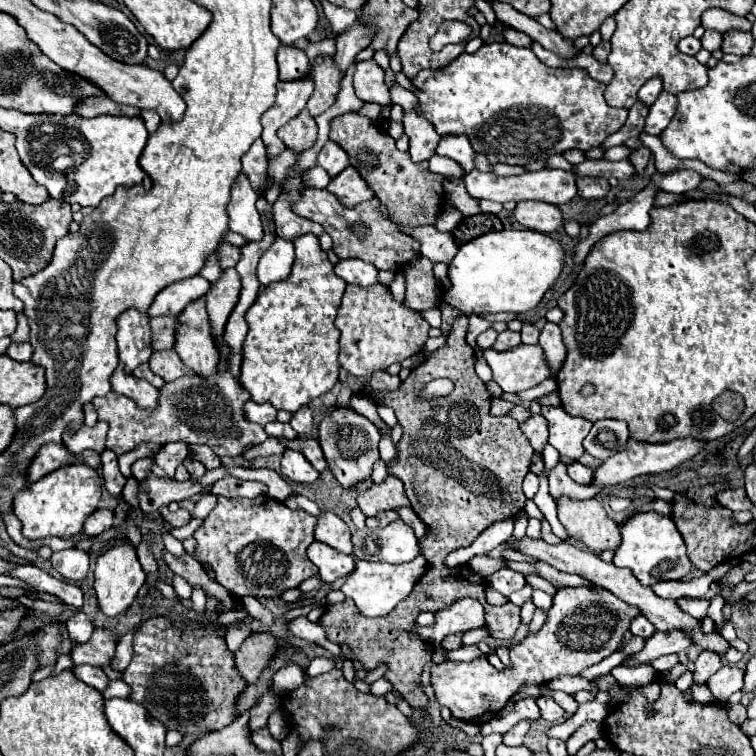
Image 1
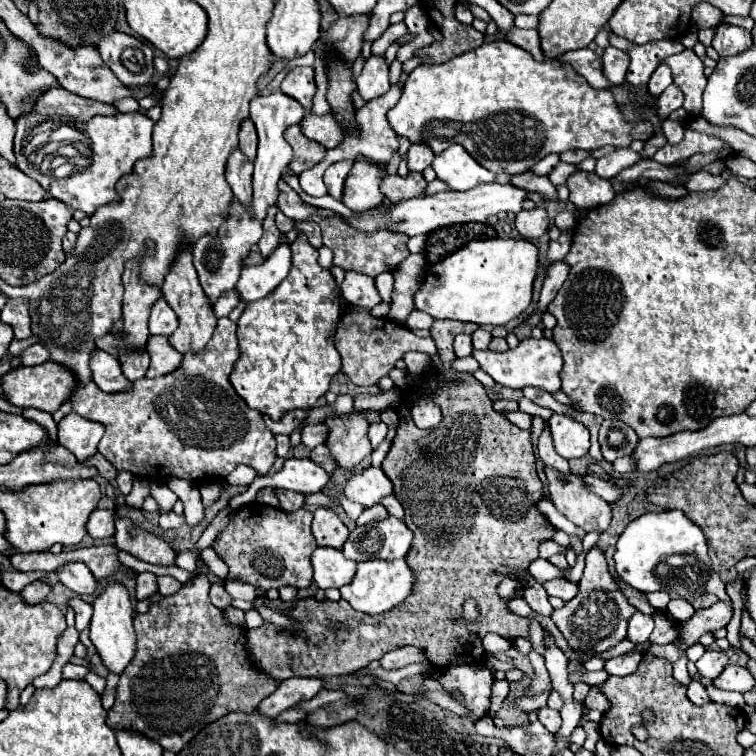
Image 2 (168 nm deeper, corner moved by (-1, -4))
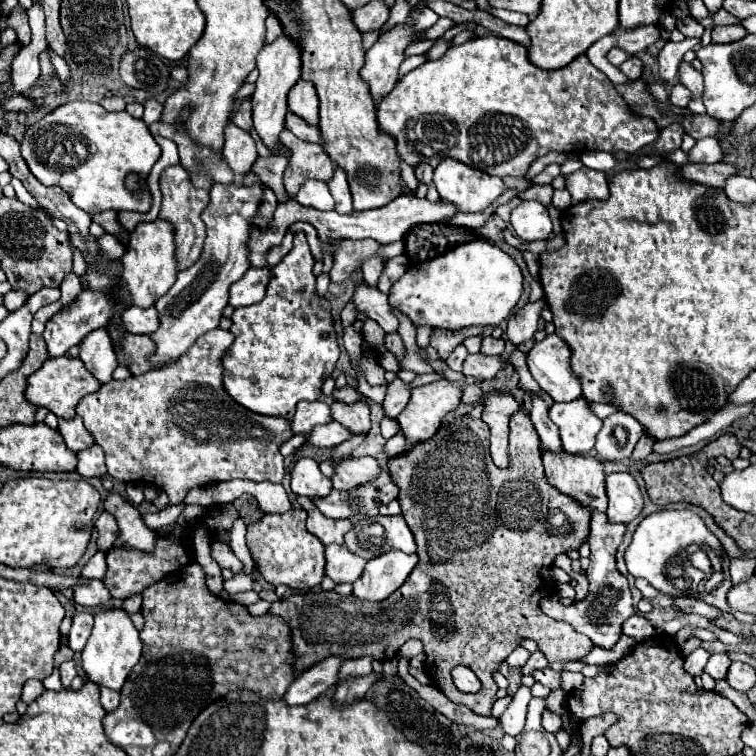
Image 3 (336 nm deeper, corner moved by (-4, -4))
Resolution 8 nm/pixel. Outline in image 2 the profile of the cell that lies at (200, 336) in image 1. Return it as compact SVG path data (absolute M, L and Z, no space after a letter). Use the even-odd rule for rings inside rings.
M184 245L180 253L176 255L176 261L172 261L168 275L164 277L162 295L168 301L168 305L178 315L178 329L170 335L170 343L176 351L188 353L188 351L200 351L204 349L204 343L210 341L212 329L216 325L216 315L212 313L212 307L208 305L208 297L204 297L204 291L200 289L200 281L196 277L196 269L192 265L192 249Z

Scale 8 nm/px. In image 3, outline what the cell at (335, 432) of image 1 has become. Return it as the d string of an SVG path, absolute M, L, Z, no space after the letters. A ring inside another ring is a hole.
M335 401L331 403L331 417L339 421L343 427L347 427L353 435L365 435L371 429L369 407L363 401L357 401L353 405Z

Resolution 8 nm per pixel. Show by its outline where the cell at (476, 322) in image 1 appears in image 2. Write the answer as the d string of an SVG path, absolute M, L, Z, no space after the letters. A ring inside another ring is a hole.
M466 333L456 335L456 339L454 339L454 353L456 353L456 357L458 357L458 359L468 357L472 351L474 351L474 349L472 349L472 337L466 335Z

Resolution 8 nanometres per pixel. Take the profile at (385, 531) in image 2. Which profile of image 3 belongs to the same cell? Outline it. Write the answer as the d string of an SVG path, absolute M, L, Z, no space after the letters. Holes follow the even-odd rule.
M401 515L397 517L365 517L345 535L345 545L351 553L373 559L391 549L399 549L403 553L415 553L413 533L407 527Z

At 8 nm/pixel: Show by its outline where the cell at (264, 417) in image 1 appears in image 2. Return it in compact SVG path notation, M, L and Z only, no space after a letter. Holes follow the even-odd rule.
M296 409L296 411L286 413L280 421L272 421L270 417L264 415L264 423L268 425L268 429L270 429L274 435L278 435L278 433L282 433L282 435L292 435L292 433L302 425L302 421L304 421L306 417L308 417L308 411Z

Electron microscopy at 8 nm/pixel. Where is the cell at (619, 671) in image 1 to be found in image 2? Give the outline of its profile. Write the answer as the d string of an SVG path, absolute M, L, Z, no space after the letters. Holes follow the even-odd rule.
M592 671L592 673L582 673L582 681L588 685L602 685L610 675L606 671Z

